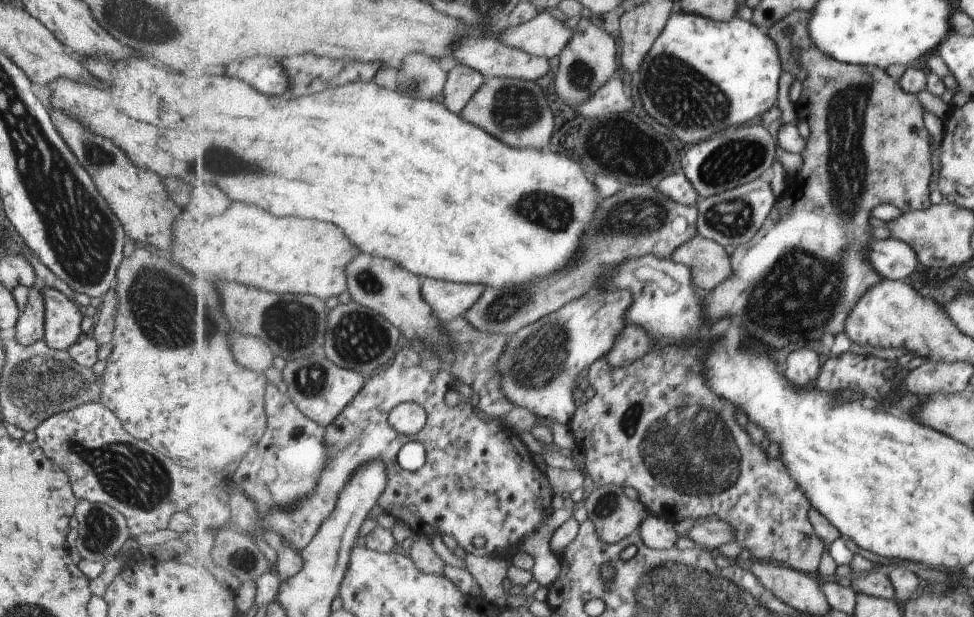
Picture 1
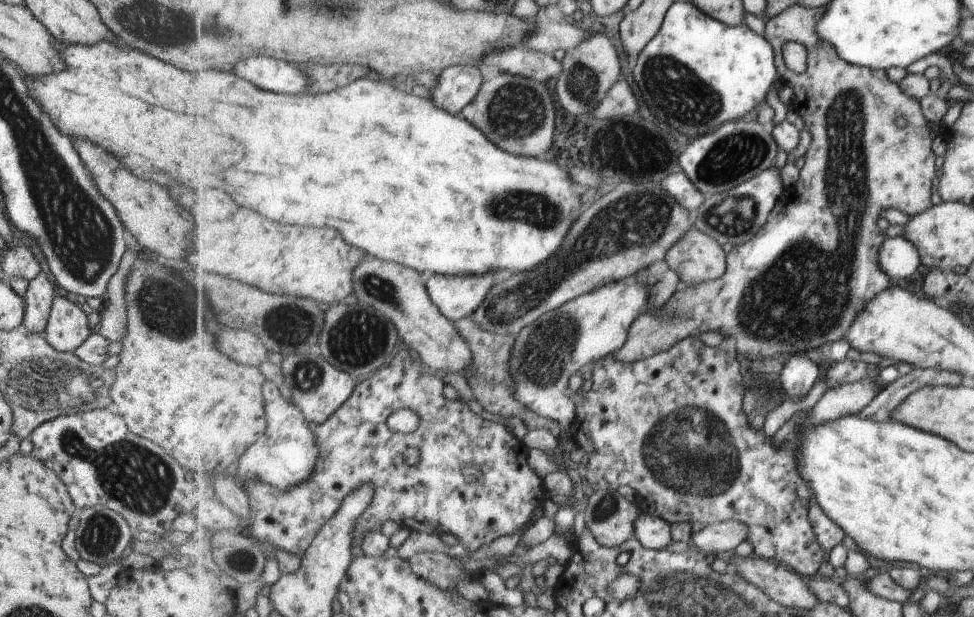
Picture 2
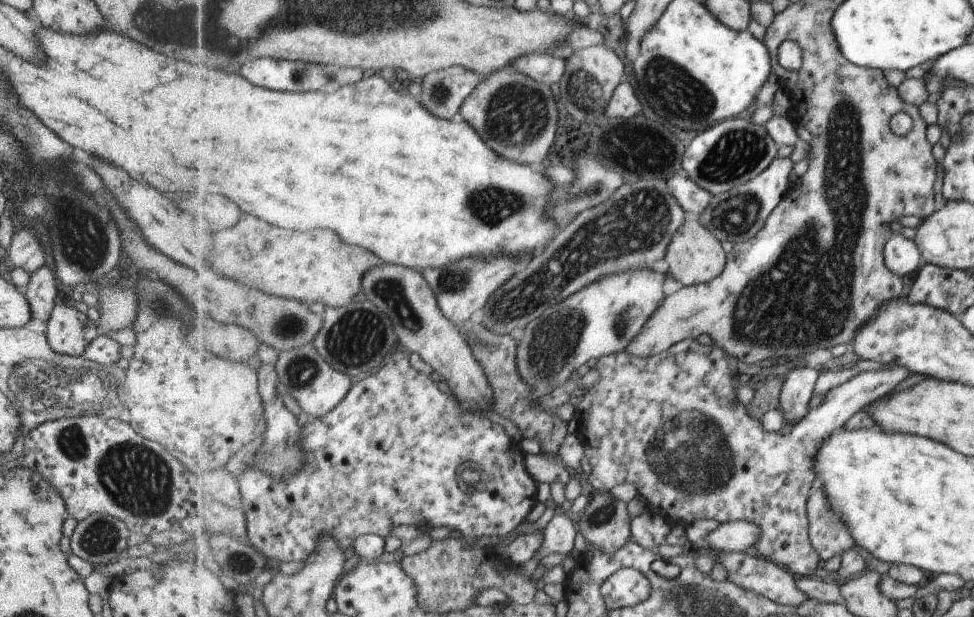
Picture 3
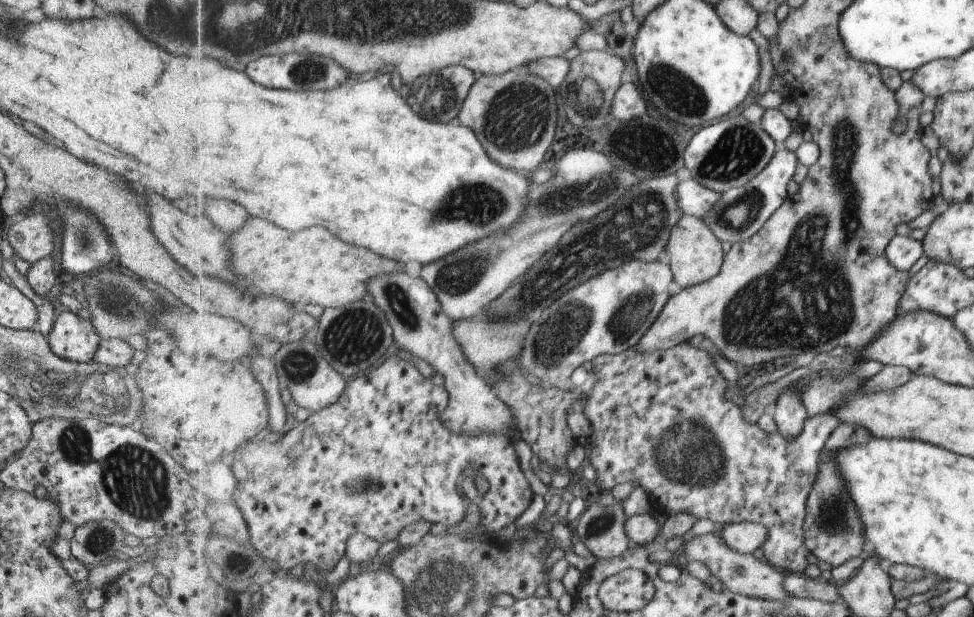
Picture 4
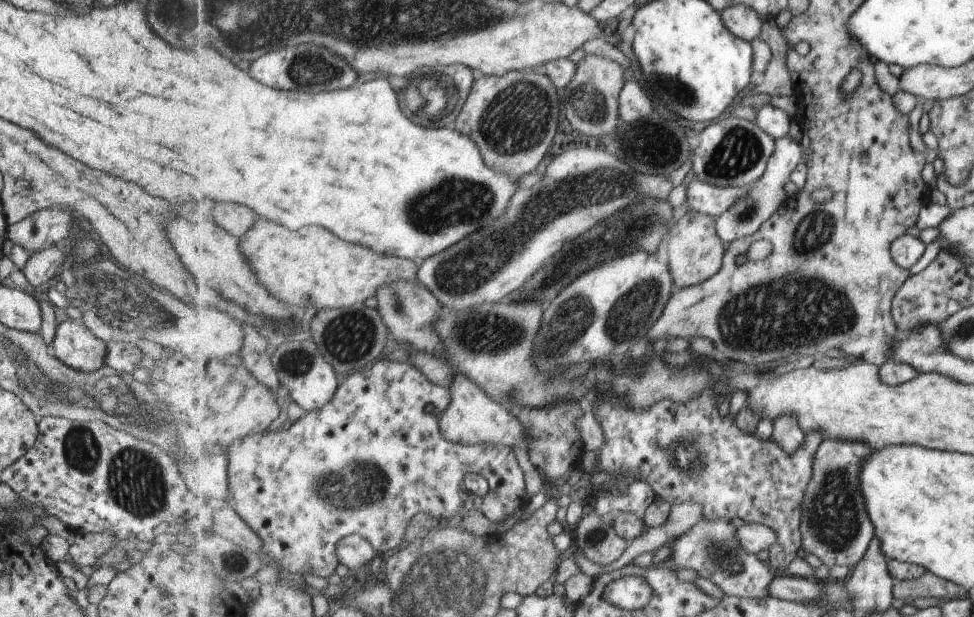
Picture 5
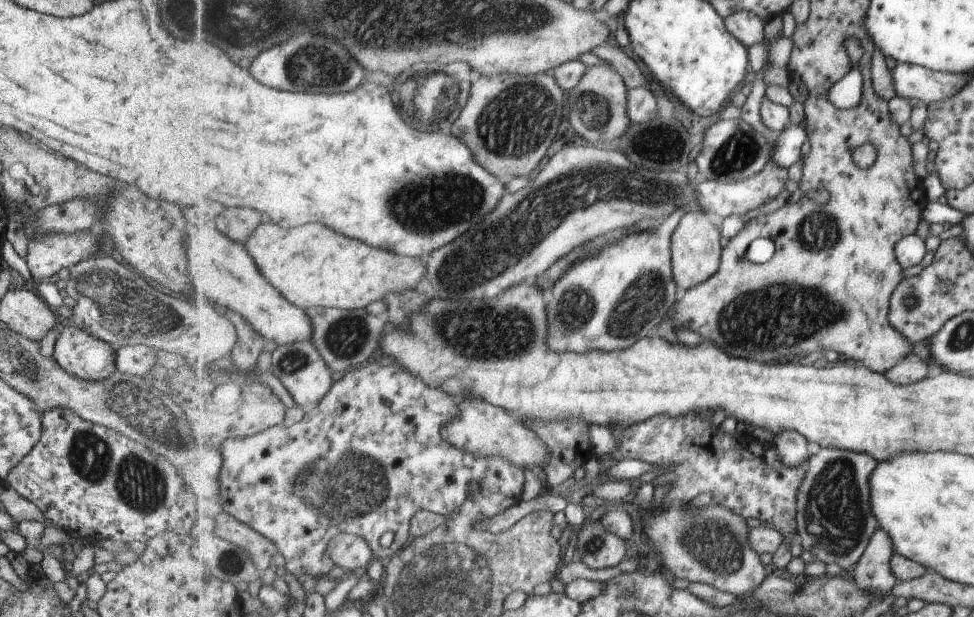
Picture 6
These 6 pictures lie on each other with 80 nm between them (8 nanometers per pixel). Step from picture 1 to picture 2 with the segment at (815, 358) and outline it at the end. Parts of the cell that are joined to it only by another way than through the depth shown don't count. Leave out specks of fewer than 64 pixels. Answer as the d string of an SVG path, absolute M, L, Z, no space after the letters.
M801 355L791 356L777 378L779 388L784 396L794 401L805 400L821 376L819 364L815 364Z

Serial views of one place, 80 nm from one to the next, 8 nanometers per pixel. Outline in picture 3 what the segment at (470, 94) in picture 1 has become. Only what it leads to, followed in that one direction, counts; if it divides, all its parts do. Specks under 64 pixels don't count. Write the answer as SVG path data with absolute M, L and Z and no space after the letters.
M461 65L428 74L421 80L421 103L434 115L449 120L460 112L467 97L481 81L477 72Z

